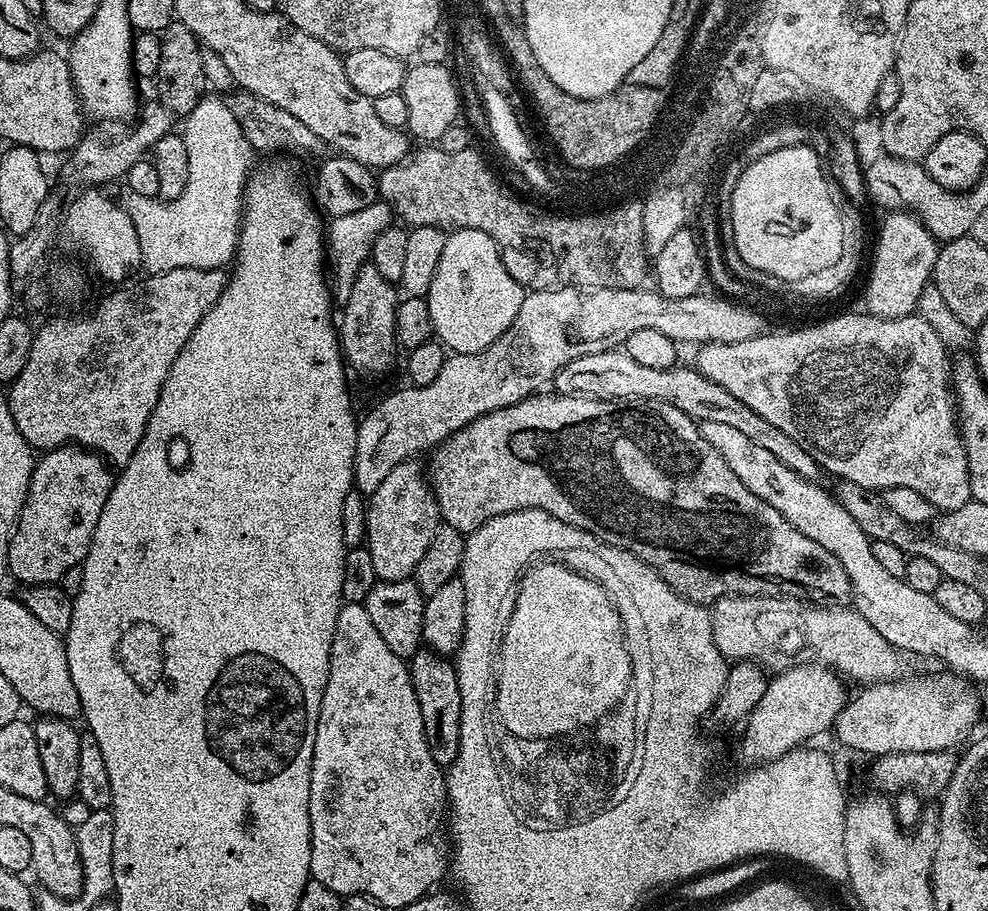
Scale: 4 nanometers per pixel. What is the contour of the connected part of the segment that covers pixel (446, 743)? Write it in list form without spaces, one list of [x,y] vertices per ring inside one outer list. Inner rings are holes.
[[[421,650],[410,657],[410,671],[414,694],[418,694],[418,710],[422,710],[422,726],[426,734],[426,742],[430,746],[430,754],[436,764],[441,766],[452,764],[454,758],[458,756],[458,746],[462,734],[462,694],[458,690],[455,663],[449,657],[439,656],[434,651]]]

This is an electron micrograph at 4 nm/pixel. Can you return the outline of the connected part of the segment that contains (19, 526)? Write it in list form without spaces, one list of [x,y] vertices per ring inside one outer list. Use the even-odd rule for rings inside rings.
[[[53,448],[41,456],[35,461],[24,505],[8,541],[8,572],[24,586],[56,584],[66,570],[83,565],[114,479],[104,457],[87,448]]]

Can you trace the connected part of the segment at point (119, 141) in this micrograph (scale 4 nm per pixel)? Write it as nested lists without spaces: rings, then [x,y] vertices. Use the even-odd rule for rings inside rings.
[[[150,100],[141,105],[133,122],[107,121],[101,124],[103,127],[98,126],[93,131],[87,131],[63,159],[65,161],[58,172],[61,184],[66,191],[76,194],[81,190],[102,186],[100,184],[118,177],[125,177],[130,166],[140,160],[152,148],[154,142],[172,130],[172,123],[174,120],[171,113],[166,111],[159,101]]]

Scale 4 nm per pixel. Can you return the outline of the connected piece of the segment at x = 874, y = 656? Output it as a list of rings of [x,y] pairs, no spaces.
[[[724,596],[721,600],[711,605],[710,615],[712,618],[712,633],[714,634],[714,646],[718,646],[718,650],[724,655],[725,661],[728,662],[751,662],[760,665],[761,668],[769,673],[777,674],[785,672],[787,668],[792,668],[796,664],[806,664],[815,661],[818,657],[819,663],[824,667],[832,669],[833,672],[839,674],[845,681],[857,680],[857,685],[869,686],[871,684],[881,684],[883,680],[895,680],[901,675],[900,659],[901,653],[893,644],[886,642],[886,638],[882,638],[882,634],[878,634],[878,630],[874,630],[874,626],[870,626],[870,622],[866,622],[866,618],[862,618],[859,612],[848,606],[817,606],[812,602],[805,602],[799,598],[773,598],[770,596]]]

